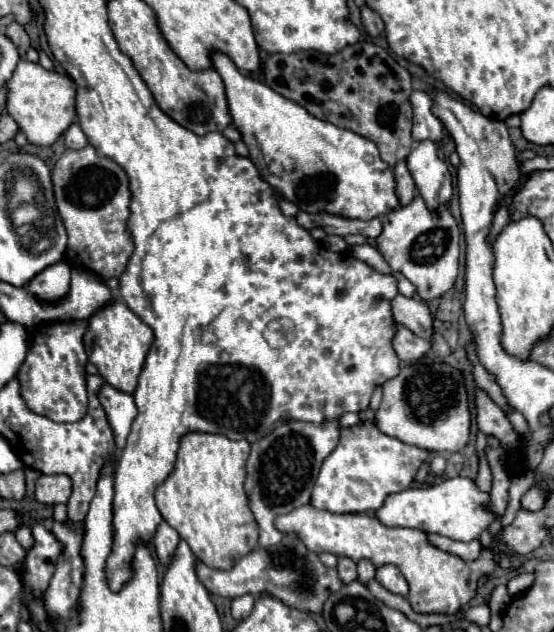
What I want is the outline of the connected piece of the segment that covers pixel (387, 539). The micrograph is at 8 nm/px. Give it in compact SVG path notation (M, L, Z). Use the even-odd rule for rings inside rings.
M306 504L294 508L284 516L278 516L274 520L274 526L282 534L296 534L298 540L302 540L306 548L314 550L316 554L332 552L336 556L350 556L354 562L358 562L360 558L368 558L374 566L398 566L410 586L408 602L414 612L422 614L456 614L476 594L478 578L484 574L492 574L494 570L490 550L482 550L478 560L474 562L464 562L454 554L430 546L422 530L384 526L382 522L378 522L376 516L368 514L332 514L328 510L316 510L314 506Z

